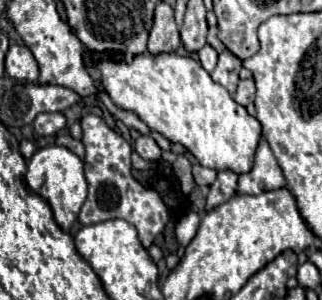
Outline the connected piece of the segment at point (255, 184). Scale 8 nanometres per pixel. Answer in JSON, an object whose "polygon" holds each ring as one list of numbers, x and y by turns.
{"polygon":[[265,139,259,141,257,151,255,151,255,161,251,171,243,173,239,177,239,193,249,193,249,195,257,195,261,191,271,191,271,189,279,189,285,185,285,177,283,171,277,163,277,159,273,157,269,145]]}

